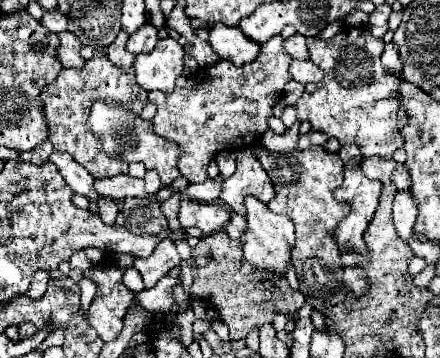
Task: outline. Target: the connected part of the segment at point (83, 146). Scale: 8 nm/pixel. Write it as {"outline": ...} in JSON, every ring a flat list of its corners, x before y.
{"outline":[[96,52,94,58,84,64,84,68,80,68,80,70,64,68,52,84,48,84,40,90,44,114,46,114,48,128,50,128,48,140,52,142,56,152,68,152,94,178,112,178,112,176,124,174,124,172,128,172,128,162,122,162,118,156,116,158,108,156,102,148,102,142,92,134,92,130,86,122,88,122,92,104,98,100,102,100,106,104,118,104,118,106,126,108,128,112,132,112,134,116,138,116,148,100,146,94,148,92,136,84,132,70,122,72,108,60,108,56,104,52]]}

